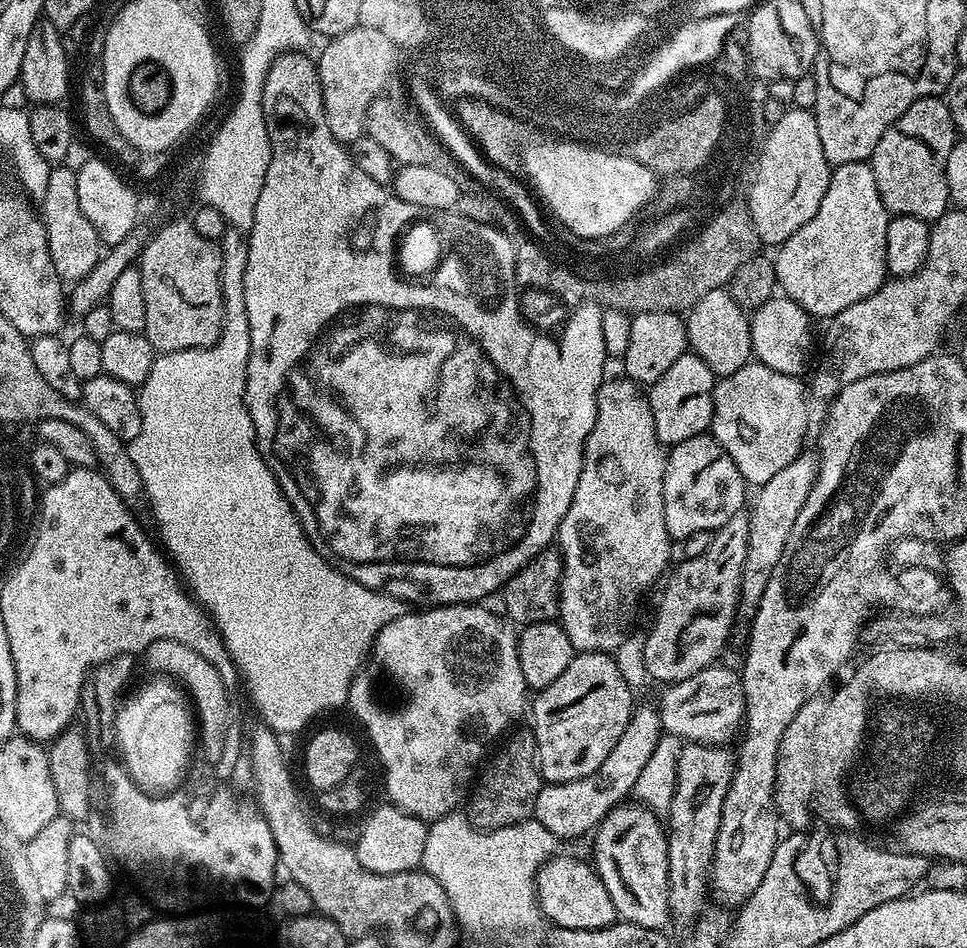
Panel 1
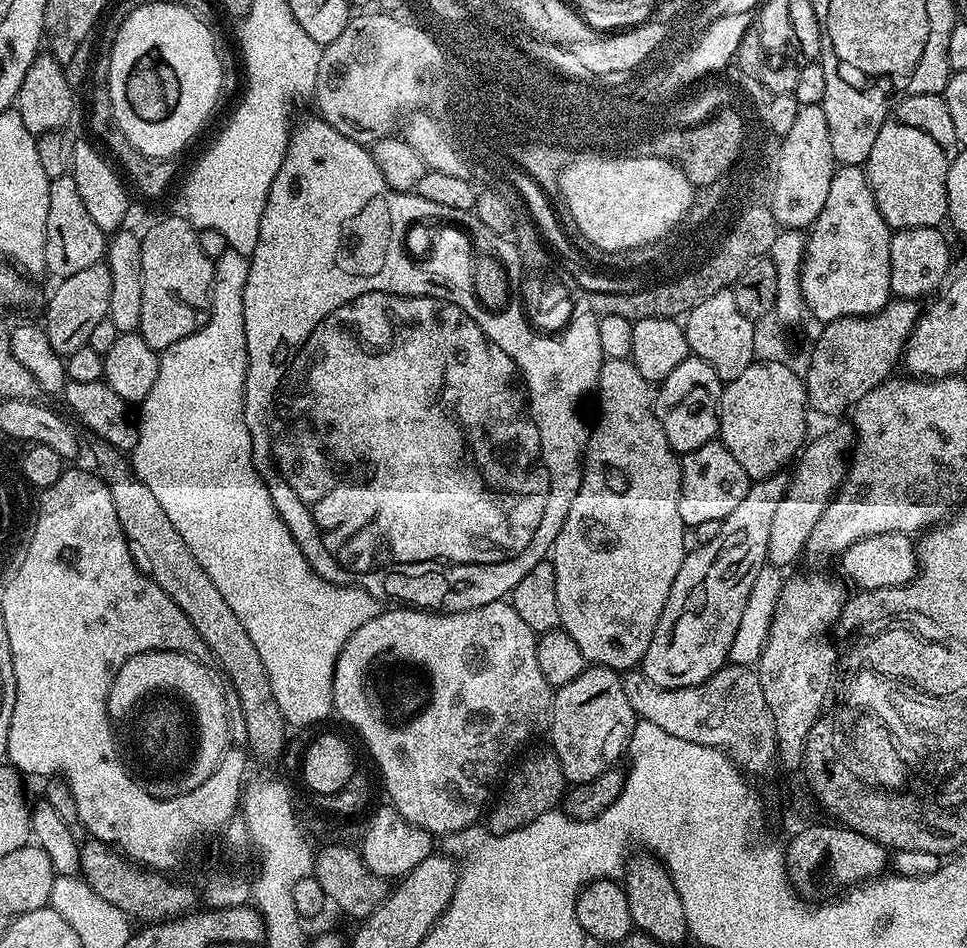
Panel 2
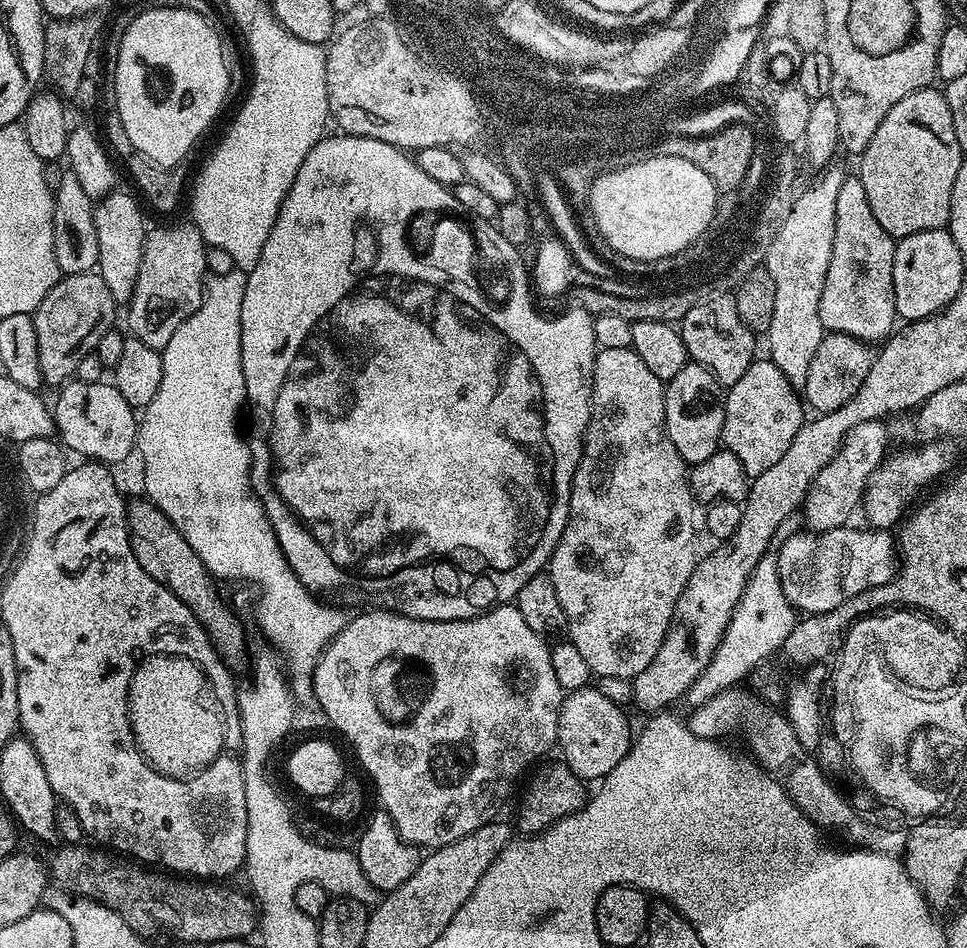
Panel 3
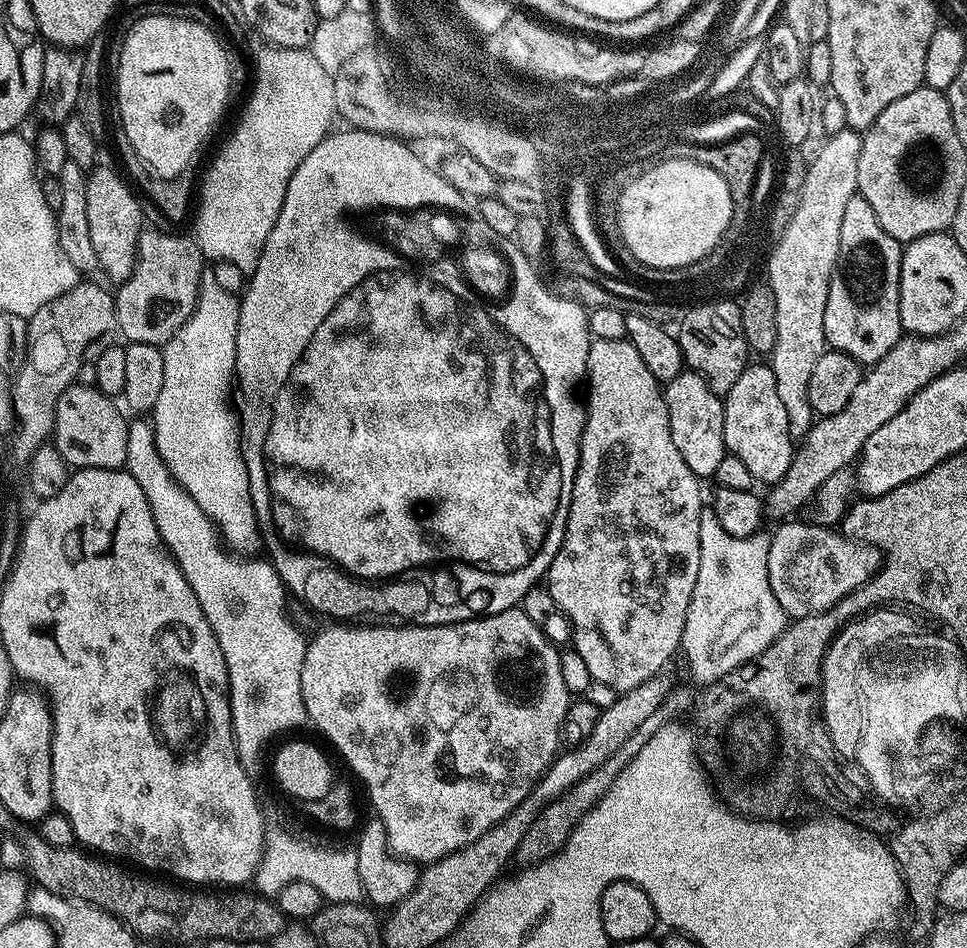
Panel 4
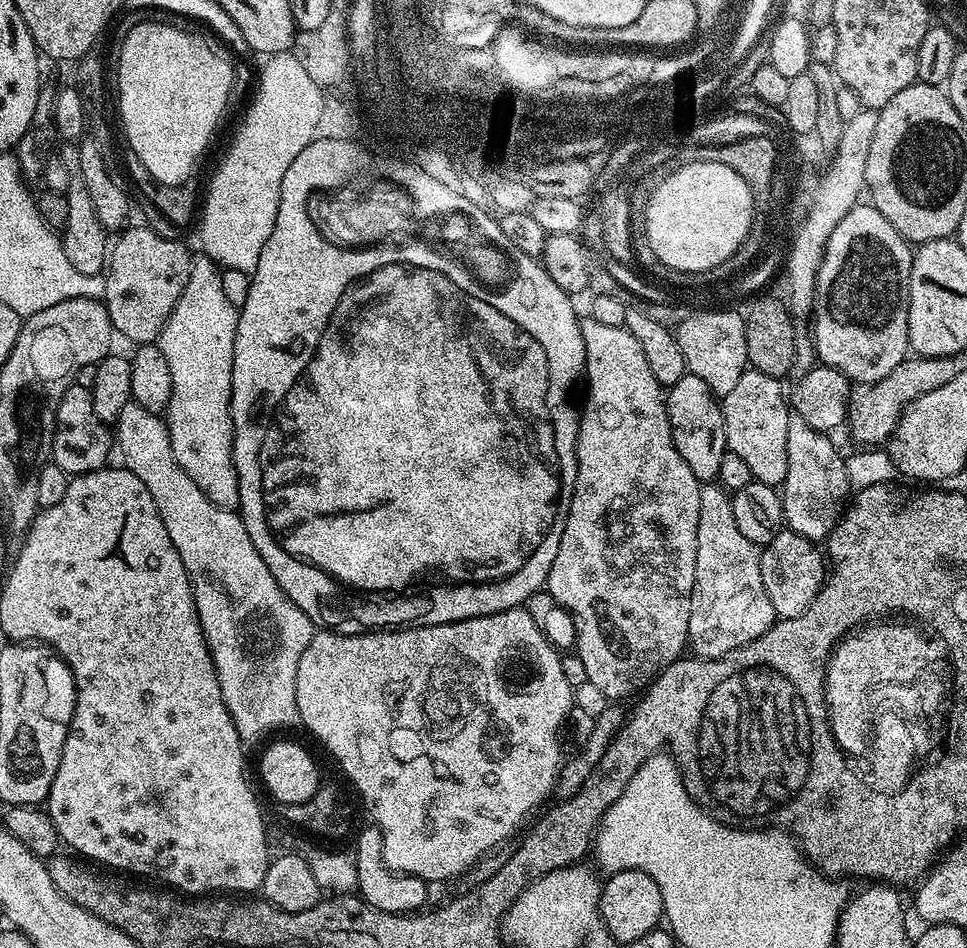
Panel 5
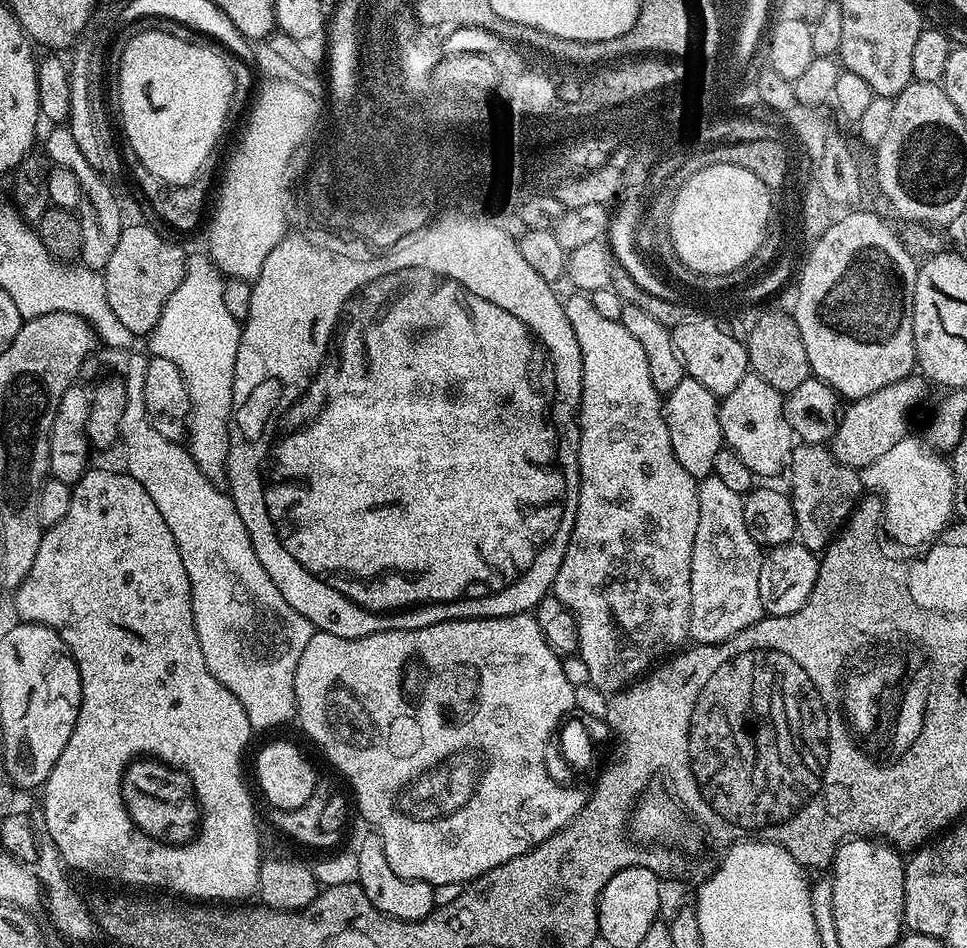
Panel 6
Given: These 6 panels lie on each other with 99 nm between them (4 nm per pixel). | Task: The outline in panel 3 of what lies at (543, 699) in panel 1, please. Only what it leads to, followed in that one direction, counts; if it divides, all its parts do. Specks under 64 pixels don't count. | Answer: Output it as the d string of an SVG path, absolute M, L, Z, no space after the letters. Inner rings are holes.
M589 686L579 688L576 692L565 695L560 713L558 714L558 752L562 755L563 763L568 769L585 782L603 781L604 777L626 758L626 754L632 748L634 728L628 725L624 717L625 709L621 705L610 702L601 694L599 687Z

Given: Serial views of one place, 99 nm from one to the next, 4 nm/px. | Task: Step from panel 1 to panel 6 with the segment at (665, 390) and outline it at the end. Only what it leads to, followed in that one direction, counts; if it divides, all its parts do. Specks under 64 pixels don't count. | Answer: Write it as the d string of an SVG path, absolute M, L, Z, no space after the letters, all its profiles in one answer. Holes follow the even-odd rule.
M686 378L674 386L674 390L667 393L663 401L664 421L666 430L670 434L670 446L674 446L674 458L682 462L686 474L690 474L696 481L712 475L714 458L724 444L724 435L720 425L720 400L702 382L694 382Z

